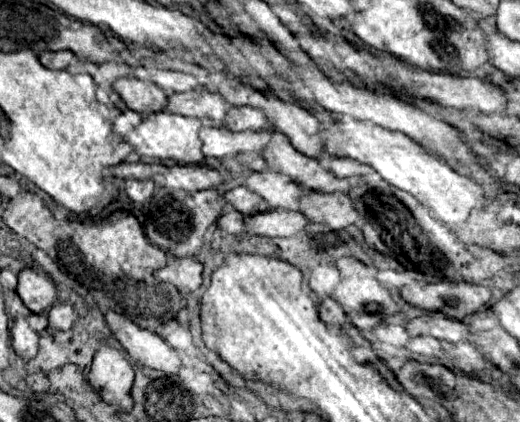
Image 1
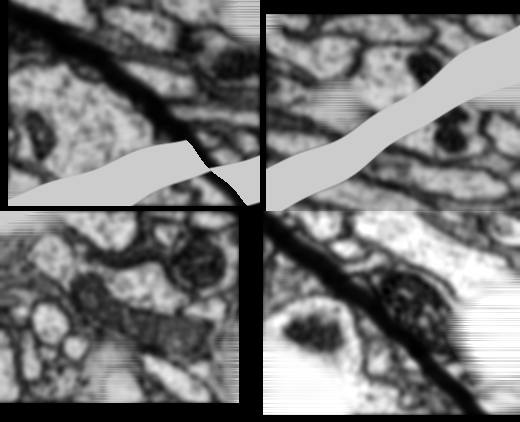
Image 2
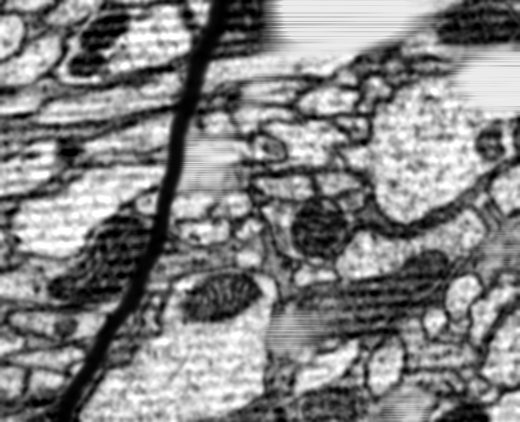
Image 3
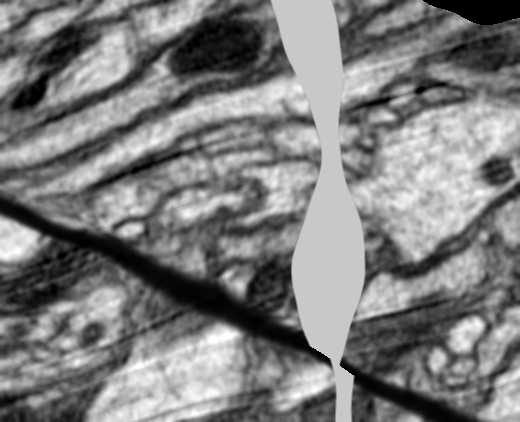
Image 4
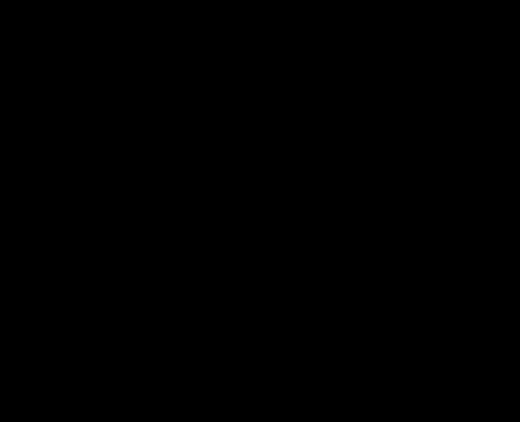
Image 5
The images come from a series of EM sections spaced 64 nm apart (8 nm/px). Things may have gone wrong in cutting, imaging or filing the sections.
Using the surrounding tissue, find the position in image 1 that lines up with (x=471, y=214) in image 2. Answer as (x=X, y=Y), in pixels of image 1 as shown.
(x=462, y=141)

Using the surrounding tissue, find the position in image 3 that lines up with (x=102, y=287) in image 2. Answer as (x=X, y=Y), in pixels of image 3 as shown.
(x=419, y=258)

